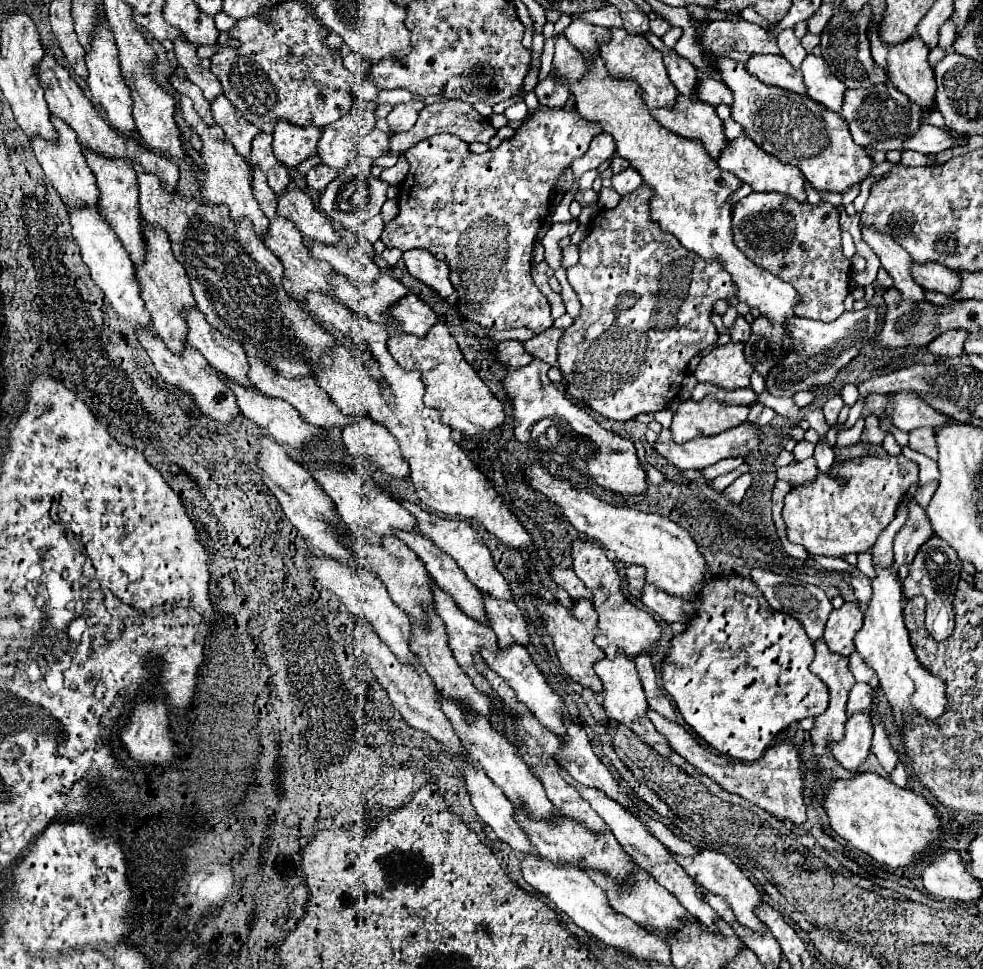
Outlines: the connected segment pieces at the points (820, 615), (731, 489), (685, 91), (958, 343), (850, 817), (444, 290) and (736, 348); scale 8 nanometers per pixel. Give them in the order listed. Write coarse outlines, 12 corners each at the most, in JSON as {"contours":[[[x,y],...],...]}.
{"contours":[[[750,574],[772,610],[794,616],[812,642],[832,612],[828,596],[788,576]],[[742,474],[726,490],[726,498],[740,502],[752,484],[752,474]],[[658,36],[646,40],[664,54],[666,72],[682,96],[694,96],[696,68]],[[948,330],[926,348],[936,356],[962,354],[966,332]],[[874,772],[834,780],[836,836],[886,866],[942,838],[922,796]],[[406,250],[406,270],[448,298],[454,288],[448,264],[428,250]],[[728,342],[696,366],[698,382],[750,386],[744,344]]]}

